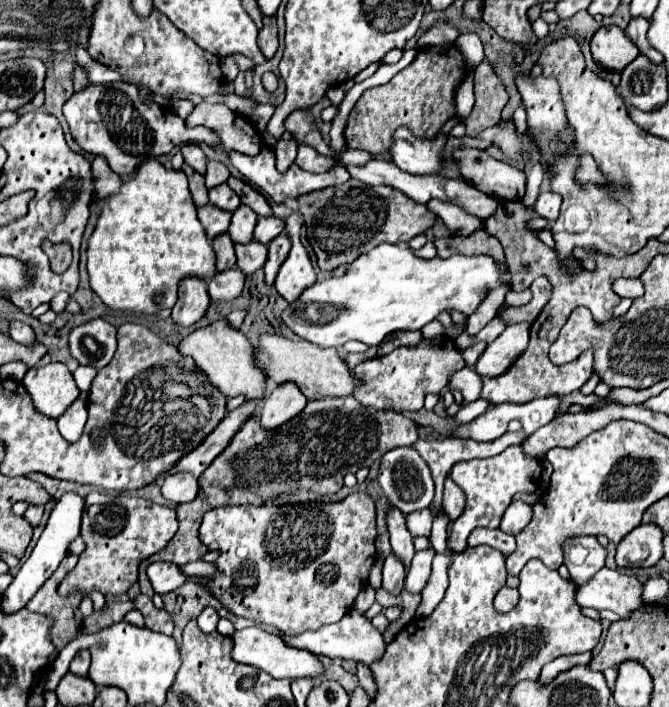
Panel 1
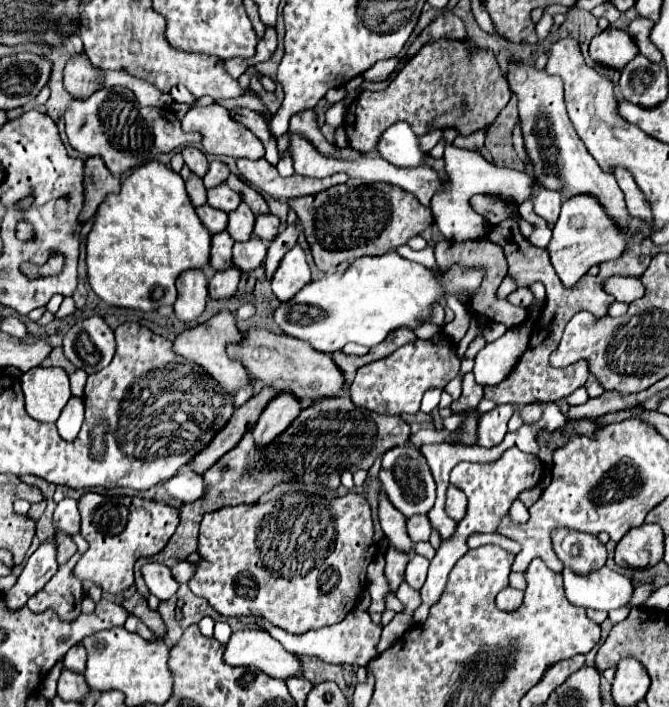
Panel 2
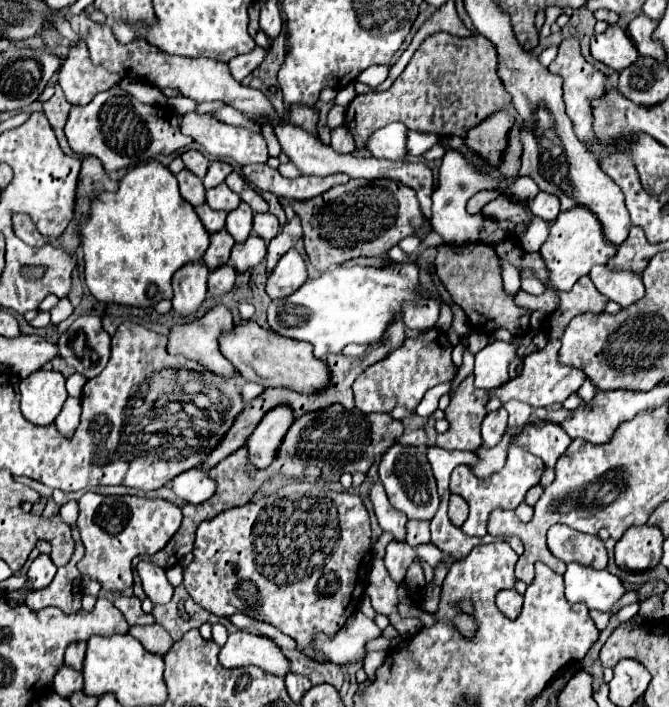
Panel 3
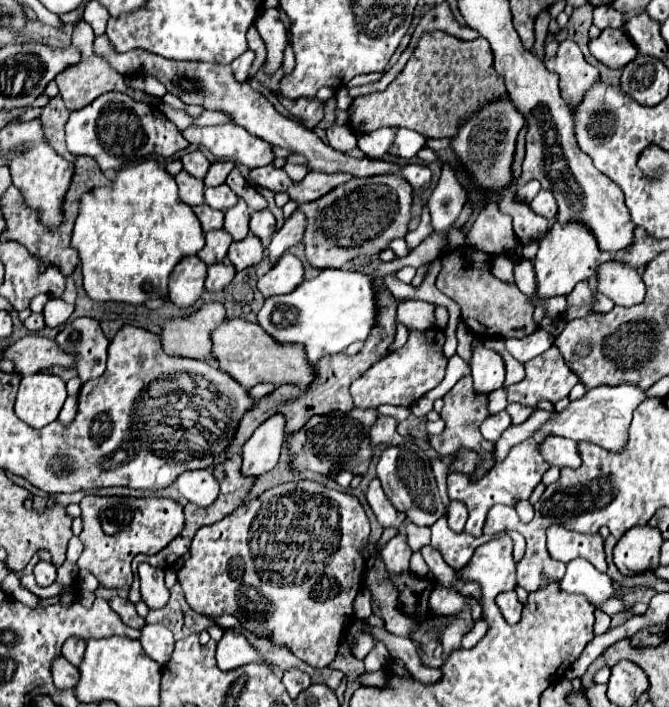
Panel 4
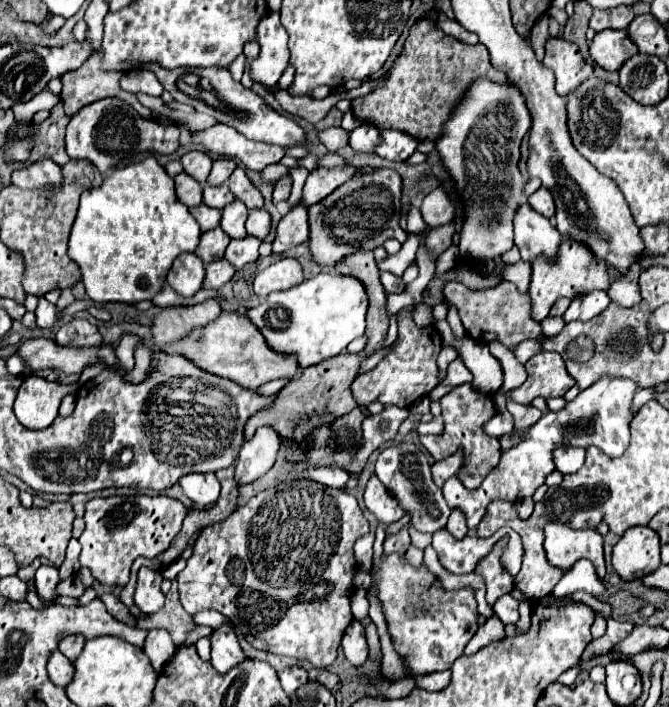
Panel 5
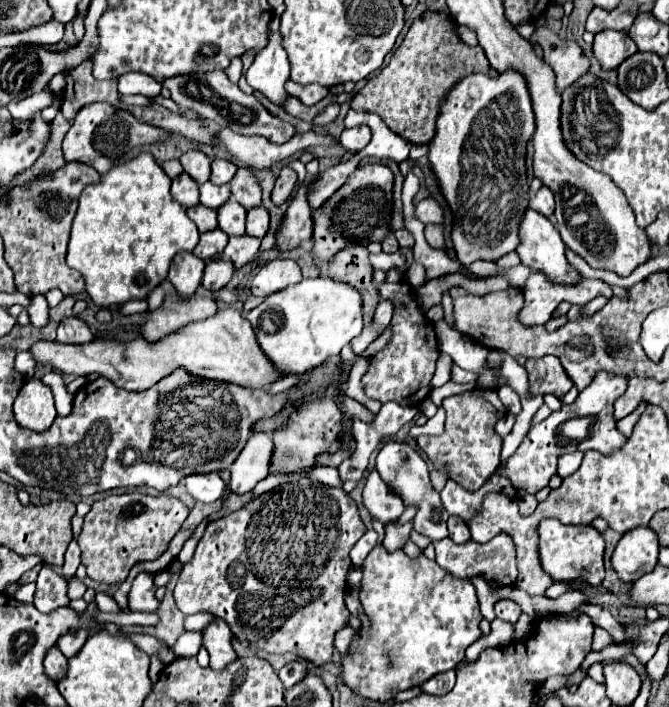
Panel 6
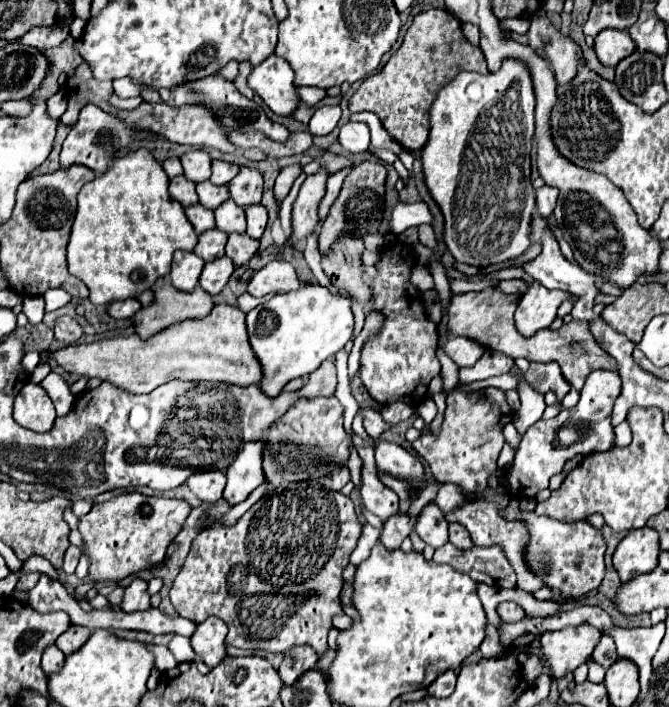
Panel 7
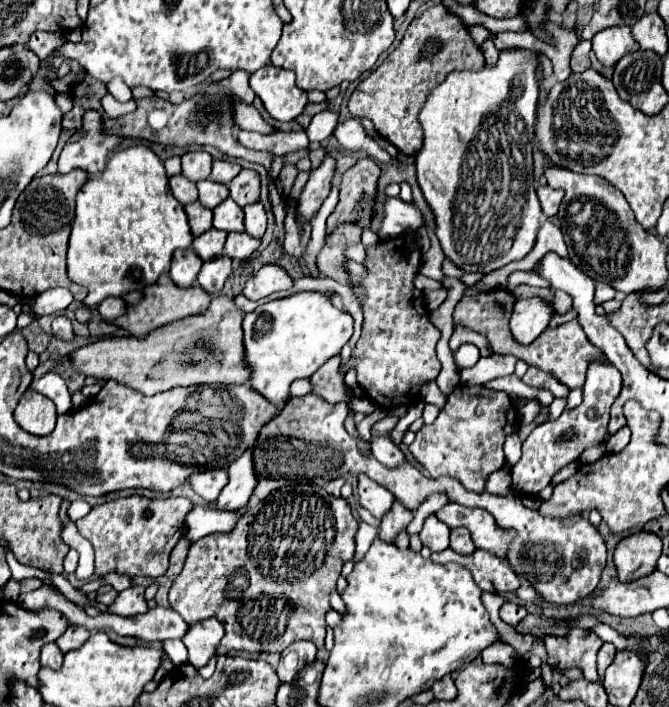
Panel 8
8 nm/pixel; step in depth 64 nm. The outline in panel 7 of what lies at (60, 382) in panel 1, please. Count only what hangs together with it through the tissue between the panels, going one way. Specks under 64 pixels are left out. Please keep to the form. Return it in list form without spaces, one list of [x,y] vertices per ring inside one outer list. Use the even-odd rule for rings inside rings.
[[[28,382],[14,402],[14,420],[32,430],[32,432],[48,432],[56,420],[56,410],[40,384]]]

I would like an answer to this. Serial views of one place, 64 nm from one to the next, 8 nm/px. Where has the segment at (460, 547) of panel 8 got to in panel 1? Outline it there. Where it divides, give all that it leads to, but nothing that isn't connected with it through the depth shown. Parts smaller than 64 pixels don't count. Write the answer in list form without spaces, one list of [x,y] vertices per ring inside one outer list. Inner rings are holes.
[[[450,476],[444,482],[442,508],[444,508],[444,512],[448,512],[448,516],[452,520],[456,520],[456,516],[460,516],[460,512],[464,510],[464,494],[460,492],[460,488],[454,484],[454,480]]]

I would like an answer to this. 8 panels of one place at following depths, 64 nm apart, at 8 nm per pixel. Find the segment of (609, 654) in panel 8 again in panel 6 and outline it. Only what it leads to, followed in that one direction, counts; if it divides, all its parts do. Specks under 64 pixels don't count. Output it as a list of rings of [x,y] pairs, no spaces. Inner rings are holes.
[[[600,626],[594,628],[594,640],[592,640],[592,650],[602,650],[604,646],[610,644],[610,638],[608,638],[608,632]]]

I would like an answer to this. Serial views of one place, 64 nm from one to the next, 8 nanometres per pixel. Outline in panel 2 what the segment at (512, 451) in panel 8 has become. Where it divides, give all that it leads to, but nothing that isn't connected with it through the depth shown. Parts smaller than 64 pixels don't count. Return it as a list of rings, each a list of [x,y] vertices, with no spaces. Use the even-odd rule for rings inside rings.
[[[504,404],[504,406],[496,406],[494,410],[482,414],[476,426],[476,444],[486,446],[486,448],[496,446],[504,438],[508,420],[512,418],[516,410],[518,408],[512,404]]]

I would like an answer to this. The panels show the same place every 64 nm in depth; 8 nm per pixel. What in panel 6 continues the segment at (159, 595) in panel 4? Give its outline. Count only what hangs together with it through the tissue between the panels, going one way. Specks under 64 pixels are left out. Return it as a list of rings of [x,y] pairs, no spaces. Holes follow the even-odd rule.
[[[140,572],[132,584],[132,590],[128,594],[128,606],[130,610],[138,612],[156,612],[160,606],[160,600],[154,596],[156,584],[154,576],[148,572]]]

